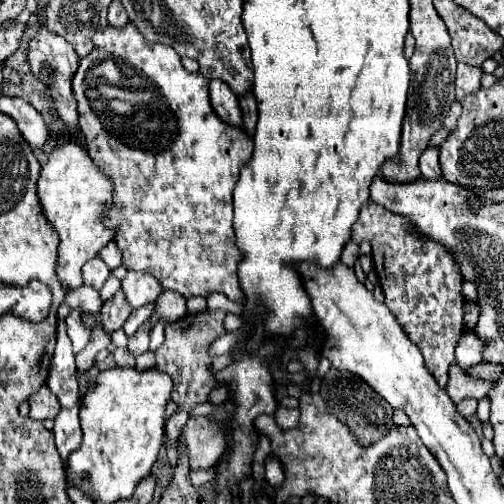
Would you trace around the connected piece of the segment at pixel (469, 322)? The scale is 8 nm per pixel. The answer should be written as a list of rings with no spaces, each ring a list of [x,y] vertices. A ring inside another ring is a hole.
[[[473,302],[465,304],[465,328],[473,330],[477,326],[477,318],[479,318],[479,308]]]

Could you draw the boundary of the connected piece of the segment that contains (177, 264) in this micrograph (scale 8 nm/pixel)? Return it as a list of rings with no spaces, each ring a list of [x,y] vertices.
[[[131,24],[127,28],[121,28],[121,30],[107,26],[103,32],[95,34],[93,42],[95,42],[93,54],[97,54],[97,56],[85,56],[79,62],[79,68],[71,80],[71,90],[73,90],[73,96],[77,100],[79,128],[85,134],[87,150],[93,156],[95,164],[105,174],[109,174],[113,184],[115,184],[113,208],[105,212],[105,224],[117,226],[115,242],[123,250],[123,264],[131,270],[153,274],[161,282],[163,290],[179,292],[185,298],[207,296],[209,292],[223,292],[223,294],[227,294],[227,298],[231,302],[245,302],[243,290],[239,286],[239,276],[237,276],[237,266],[243,260],[243,254],[235,242],[235,230],[233,230],[233,186],[239,178],[239,170],[253,156],[253,140],[241,128],[235,128],[235,126],[219,120],[219,116],[213,112],[211,102],[209,102],[209,80],[205,76],[201,76],[199,72],[195,72],[195,74],[187,72],[181,66],[181,58],[173,48],[147,42],[143,36],[139,36],[139,32],[135,32],[135,28],[131,28]]]

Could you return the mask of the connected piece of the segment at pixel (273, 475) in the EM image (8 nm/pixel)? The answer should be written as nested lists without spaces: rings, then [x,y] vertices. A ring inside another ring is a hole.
[[[275,456],[267,458],[267,464],[265,464],[265,480],[271,486],[279,486],[283,482],[283,470],[279,468],[279,462],[275,460]]]

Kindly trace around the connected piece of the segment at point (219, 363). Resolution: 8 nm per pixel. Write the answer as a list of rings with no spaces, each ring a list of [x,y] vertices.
[[[203,310],[199,314],[187,314],[183,320],[171,322],[165,328],[165,342],[157,348],[155,360],[161,372],[169,374],[173,380],[173,396],[171,400],[177,404],[177,410],[191,412],[197,404],[205,404],[209,392],[219,386],[215,380],[215,372],[227,368],[233,358],[231,356],[209,356],[209,346],[215,338],[227,334],[223,326],[223,318],[227,312],[223,310]]]

